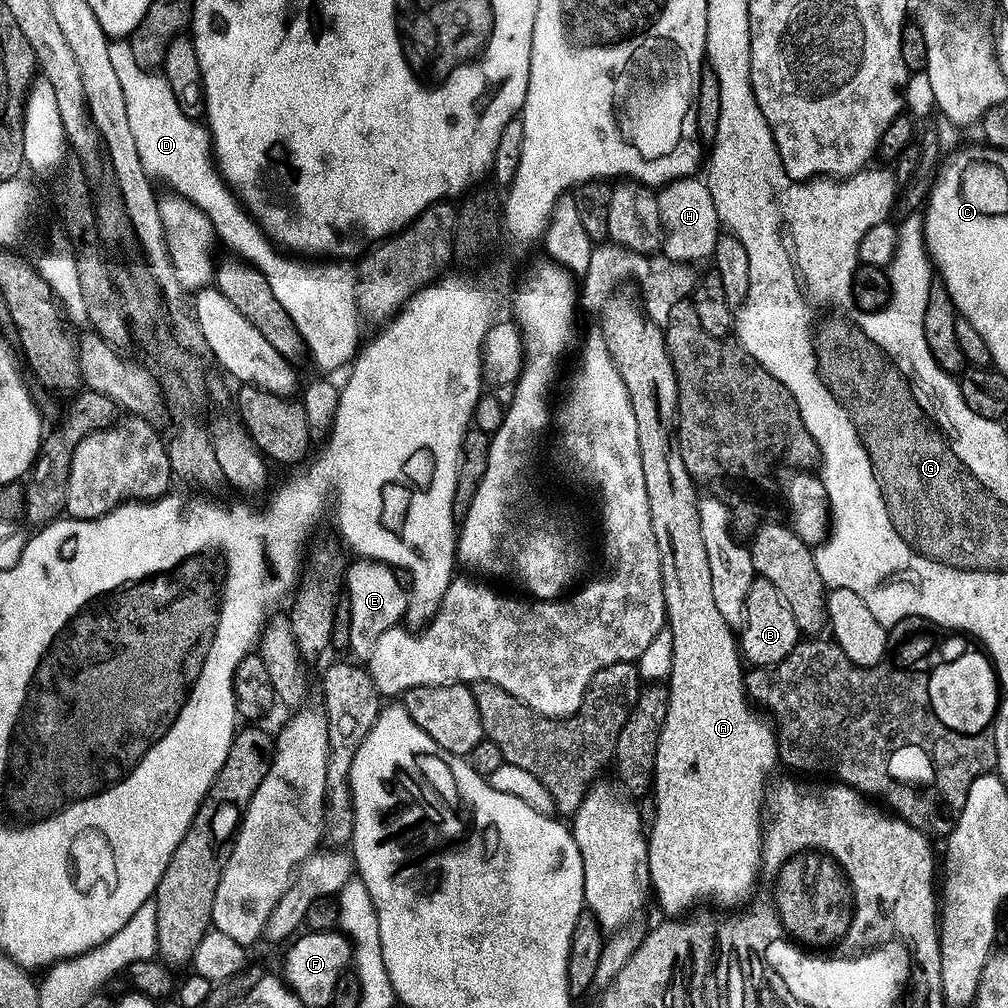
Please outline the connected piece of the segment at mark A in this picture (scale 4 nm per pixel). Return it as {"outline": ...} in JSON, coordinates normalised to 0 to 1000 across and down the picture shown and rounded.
{"outline":[[[612,296],[604,297],[602,301],[598,303],[597,310],[599,310],[599,318],[597,318],[595,322],[593,322],[593,325],[598,332],[599,338],[601,339],[605,355],[609,359],[609,363],[613,367],[613,371],[617,375],[617,379],[621,383],[621,391],[625,395],[625,403],[629,407],[629,419],[633,419],[633,446],[635,447],[635,453],[637,454],[637,474],[641,474],[641,494],[645,498],[645,514],[647,515],[647,521],[649,522],[649,534],[653,538],[653,550],[655,551],[655,568],[657,569],[657,585],[659,586],[659,609],[661,612],[661,626],[668,631],[667,670],[664,671],[661,676],[661,682],[663,685],[661,711],[659,717],[657,718],[657,724],[654,725],[653,742],[650,746],[650,764],[648,766],[647,786],[648,788],[651,788],[651,810],[649,812],[648,817],[645,817],[645,822],[643,825],[643,862],[645,863],[646,867],[647,883],[650,892],[652,889],[656,901],[661,905],[659,907],[663,909],[675,909],[679,907],[679,903],[688,898],[694,891],[705,890],[708,894],[714,897],[718,897],[720,899],[728,899],[730,897],[736,896],[738,893],[739,895],[743,894],[747,890],[747,887],[749,886],[752,877],[754,849],[755,842],[757,841],[758,797],[760,794],[760,785],[762,782],[761,778],[763,777],[762,770],[765,768],[768,760],[771,760],[773,755],[772,735],[770,735],[770,727],[767,717],[759,709],[756,709],[753,705],[751,705],[751,703],[747,701],[747,699],[743,695],[742,688],[738,685],[738,673],[740,667],[739,664],[734,664],[734,659],[736,660],[736,648],[732,642],[731,632],[728,630],[728,625],[720,617],[720,613],[716,613],[716,609],[712,609],[712,601],[708,601],[708,585],[704,585],[704,558],[700,558],[700,542],[696,542],[696,526],[692,526],[692,512],[690,506],[690,501],[692,499],[692,491],[690,492],[690,488],[692,488],[692,486],[691,483],[688,481],[688,473],[687,473],[686,470],[683,469],[683,467],[681,466],[681,462],[677,462],[675,447],[671,445],[669,439],[669,430],[671,427],[672,419],[671,404],[673,403],[673,383],[671,382],[671,376],[669,375],[667,360],[665,359],[665,355],[663,354],[663,345],[661,344],[661,342],[659,342],[659,334],[655,331],[651,331],[651,333],[643,333],[644,318],[641,316],[641,313],[641,318],[639,318],[638,312],[635,311],[634,308],[631,307],[625,299],[611,297]]]}

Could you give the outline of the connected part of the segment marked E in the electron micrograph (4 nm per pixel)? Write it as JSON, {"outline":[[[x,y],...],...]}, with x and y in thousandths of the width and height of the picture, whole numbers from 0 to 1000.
{"outline":[[[360,554],[343,563],[343,595],[345,591],[345,639],[353,653],[363,653],[371,645],[371,637],[384,623],[392,623],[402,614],[407,598],[402,580],[398,579],[394,564],[378,556]]]}

